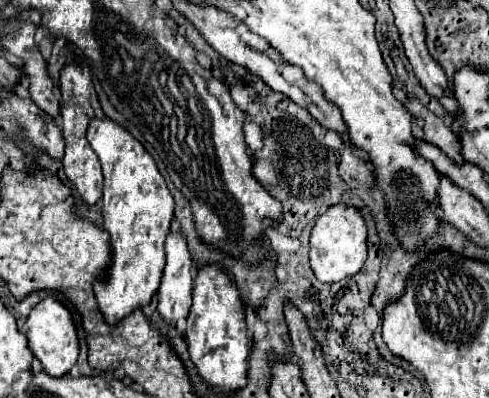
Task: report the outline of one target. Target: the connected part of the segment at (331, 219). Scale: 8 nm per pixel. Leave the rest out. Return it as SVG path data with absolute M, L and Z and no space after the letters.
M332 205L318 217L310 235L310 265L318 281L336 283L356 275L366 261L366 223L358 209L348 205Z

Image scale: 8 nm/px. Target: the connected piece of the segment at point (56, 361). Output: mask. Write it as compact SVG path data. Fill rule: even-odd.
M46 297L44 301L40 301L26 317L24 325L20 327L20 333L28 337L30 349L34 351L36 359L42 363L42 369L48 375L62 377L62 375L70 373L70 369L76 365L78 335L76 335L76 327L72 323L70 311L60 301L56 301L52 297Z

